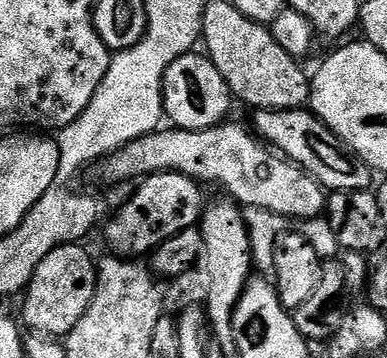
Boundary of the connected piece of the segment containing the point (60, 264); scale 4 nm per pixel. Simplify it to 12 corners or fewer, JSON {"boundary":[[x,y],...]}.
{"boundary":[[48,251],[24,293],[35,334],[62,339],[94,298],[95,258]]}

